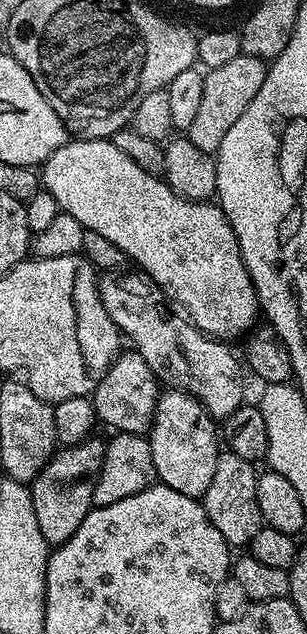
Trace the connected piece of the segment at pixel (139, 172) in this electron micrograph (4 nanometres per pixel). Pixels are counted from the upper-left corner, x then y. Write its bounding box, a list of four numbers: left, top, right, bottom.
[40,140,260,340]

